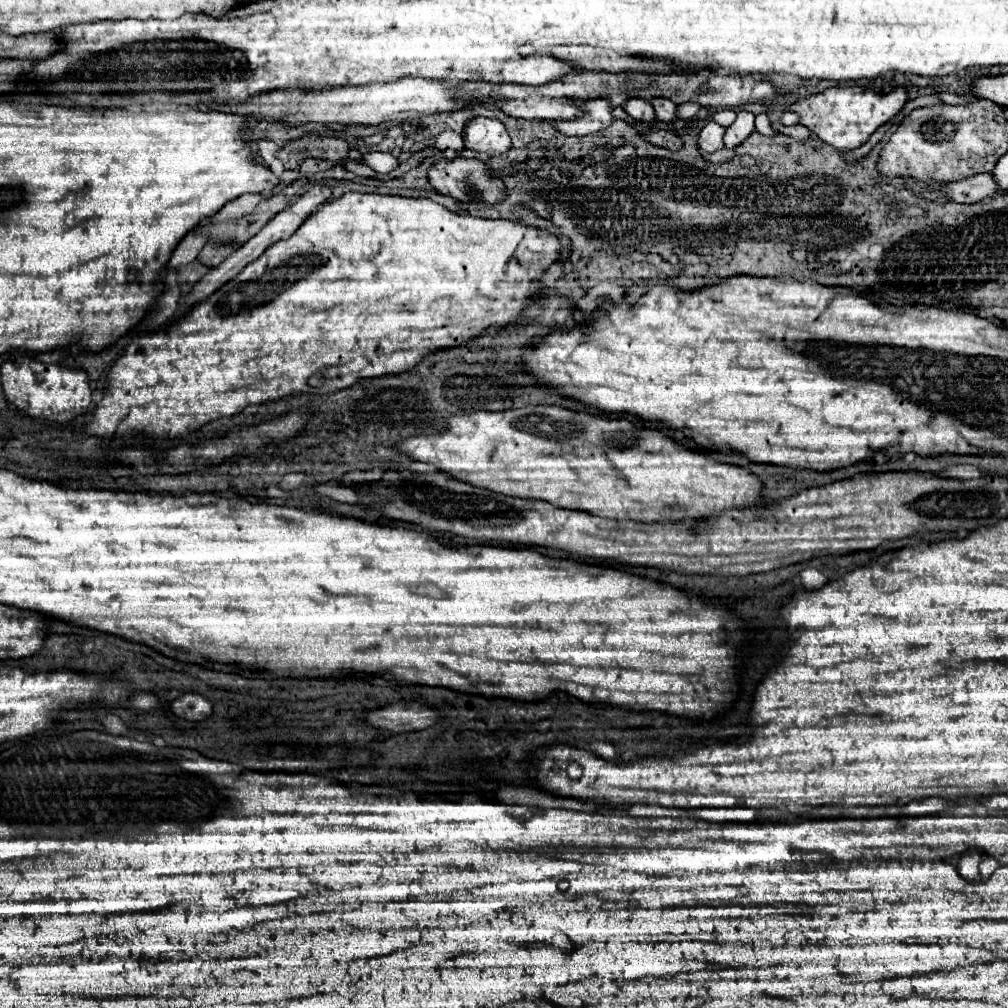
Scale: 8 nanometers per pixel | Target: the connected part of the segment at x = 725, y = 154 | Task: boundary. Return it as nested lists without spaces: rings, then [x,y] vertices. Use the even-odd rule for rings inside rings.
[[[723,147],[714,153],[707,153],[700,150],[700,154],[709,162],[713,162],[714,164],[722,164],[723,162],[727,162],[727,160],[731,160],[731,158],[735,156],[735,151],[733,149]]]

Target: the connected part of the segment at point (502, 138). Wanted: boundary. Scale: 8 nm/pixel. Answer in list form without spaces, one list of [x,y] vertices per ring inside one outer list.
[[[473,118],[463,130],[463,138],[465,148],[477,150],[487,156],[499,156],[511,148],[511,138],[505,126],[495,118]]]

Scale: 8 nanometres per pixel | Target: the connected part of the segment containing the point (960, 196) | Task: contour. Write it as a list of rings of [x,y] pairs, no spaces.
[[[975,174],[969,176],[965,180],[959,182],[951,182],[945,188],[945,194],[953,200],[953,202],[965,202],[965,204],[973,204],[977,200],[989,198],[993,194],[1001,192],[997,186],[997,180],[993,178],[993,174]]]

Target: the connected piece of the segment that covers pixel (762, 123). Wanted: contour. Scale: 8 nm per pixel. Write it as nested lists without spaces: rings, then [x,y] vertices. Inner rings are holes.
[[[757,114],[757,118],[755,118],[755,130],[761,132],[761,134],[767,134],[767,136],[774,136],[778,133],[771,128],[771,122],[769,122],[767,114]]]

